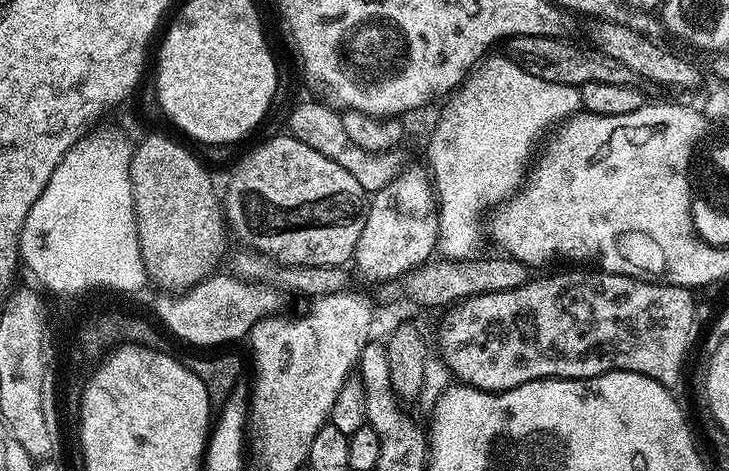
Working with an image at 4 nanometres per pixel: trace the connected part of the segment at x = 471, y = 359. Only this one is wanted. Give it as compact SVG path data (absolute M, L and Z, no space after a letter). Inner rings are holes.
M603 270L592 272L556 272L553 276L529 278L525 284L514 289L498 290L492 294L478 294L461 300L449 307L440 320L440 329L436 332L436 344L440 347L440 356L444 364L457 377L459 383L469 388L480 388L483 392L505 392L522 386L531 380L589 380L607 372L633 372L646 378L654 378L670 393L677 391L680 379L684 376L684 359L692 348L692 339L696 336L696 300L693 289L680 288L677 284L657 282L652 278L623 276Z

